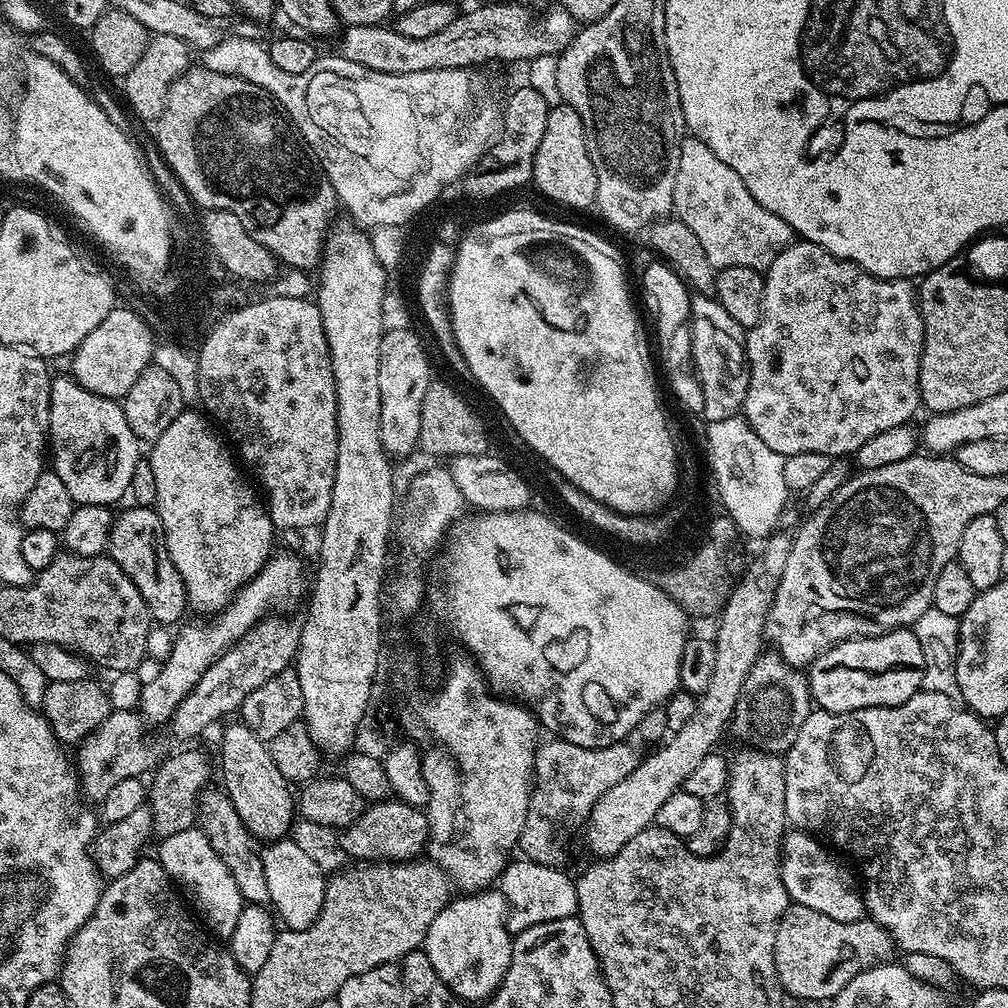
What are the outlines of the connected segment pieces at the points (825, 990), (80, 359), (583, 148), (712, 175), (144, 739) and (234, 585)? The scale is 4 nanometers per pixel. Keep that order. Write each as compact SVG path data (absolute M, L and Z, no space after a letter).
M789 903L782 914L778 930L774 934L774 966L778 970L778 982L789 997L796 1000L821 1000L827 1002L850 982L850 978L858 978L866 969L875 964L883 964L893 959L892 952L897 951L892 936L880 924L871 918L854 922L838 922L838 918L826 918L826 914L818 914L818 910L810 910L810 906Z
M117 306L113 308L86 338L71 353L72 369L70 375L82 387L99 396L108 396L119 401L138 382L138 374L152 364L152 351L157 346L157 341L152 340L154 328L136 310Z
M569 104L549 107L546 134L542 134L538 154L534 154L532 184L546 199L565 204L568 208L591 209L596 203L598 178L594 174L594 162L590 162L586 130L582 126L582 118L578 118L578 110Z
M689 135L680 147L672 207L675 219L694 230L702 250L706 250L706 258L717 270L750 266L764 272L794 240L792 227L758 203L754 194L746 190L746 182L697 136Z
M117 707L104 719L102 726L98 726L82 741L78 748L80 753L74 756L74 768L78 773L83 795L89 801L100 802L106 794L110 793L114 786L118 786L119 783L135 781L137 778L142 777L140 775L143 772L149 771L148 773L151 773L157 767L162 753L152 745L152 740L144 733L144 728L146 729L146 721L139 711L132 710L132 712L127 712L126 709Z
M196 410L180 412L178 418L174 418L166 430L162 430L160 437L151 445L152 453L147 459L154 470L154 482L158 486L154 507L164 527L170 562L174 562L178 574L182 574L191 611L196 614L215 614L222 611L237 592L262 570L274 551L274 529L265 501L261 497L259 500L256 497L257 489L252 489L244 481L245 473L236 469L234 456L232 461L231 454L216 437L217 429L199 411L192 411Z

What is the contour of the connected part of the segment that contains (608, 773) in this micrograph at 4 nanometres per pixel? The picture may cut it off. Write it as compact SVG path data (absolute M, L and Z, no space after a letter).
M548 738L548 741L541 743L535 749L536 762L534 765L534 783L530 789L528 798L528 821L524 824L524 829L518 841L518 848L527 859L539 864L551 864L553 866L563 865L564 847L567 846L567 836L576 827L583 825L592 812L592 808L614 786L614 782L622 782L630 770L634 770L638 763L638 755L628 742L611 744L605 748L583 748L574 746L570 742L559 738Z

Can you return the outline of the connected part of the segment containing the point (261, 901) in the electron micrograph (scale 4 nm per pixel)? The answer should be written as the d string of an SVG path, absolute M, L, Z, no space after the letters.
M205 787L200 793L198 827L206 834L206 838L210 838L210 846L214 846L214 854L222 858L224 871L228 873L234 886L238 886L238 894L242 894L244 901L261 906L267 905L269 899L266 890L266 874L262 870L258 841L250 834L250 830L246 830L242 818L238 818L238 810L234 810L227 792L219 787L216 787L217 789L212 787Z

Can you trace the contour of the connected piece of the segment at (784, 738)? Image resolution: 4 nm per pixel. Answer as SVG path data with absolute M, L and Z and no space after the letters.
M768 650L756 659L750 674L746 674L746 682L742 682L730 728L747 747L769 754L786 754L813 708L807 675L799 667L788 664L775 650Z

